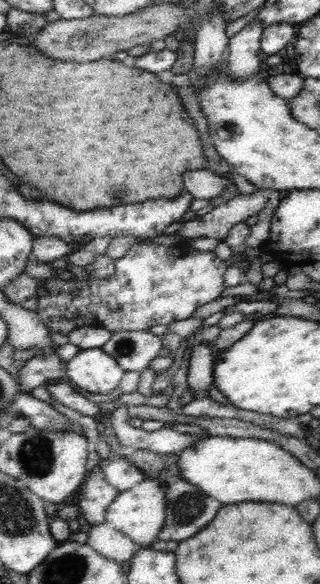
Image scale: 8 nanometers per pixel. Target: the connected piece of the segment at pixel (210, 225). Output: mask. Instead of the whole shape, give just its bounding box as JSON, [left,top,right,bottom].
[175,187,269,241]

